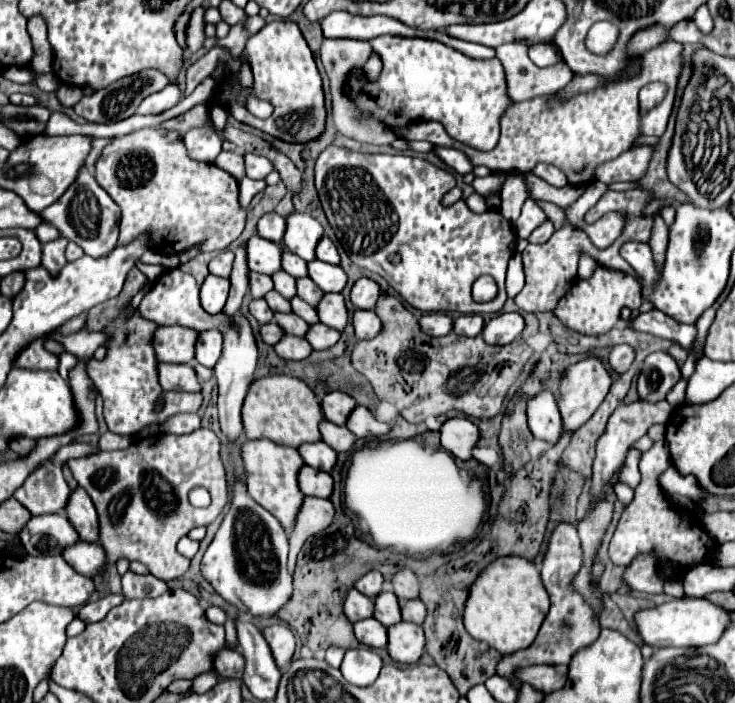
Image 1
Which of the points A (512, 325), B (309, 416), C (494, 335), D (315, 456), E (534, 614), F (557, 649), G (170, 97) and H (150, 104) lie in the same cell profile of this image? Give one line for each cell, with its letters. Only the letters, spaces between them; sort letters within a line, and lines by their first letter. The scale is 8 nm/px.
A C
B
D
E
F
G H

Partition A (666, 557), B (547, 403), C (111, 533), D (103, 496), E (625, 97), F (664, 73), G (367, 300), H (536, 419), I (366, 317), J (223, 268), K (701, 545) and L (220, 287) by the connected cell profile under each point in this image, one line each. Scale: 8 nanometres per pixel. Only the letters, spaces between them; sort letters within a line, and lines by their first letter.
A K
B H
C D
E F
G
I
J
L

